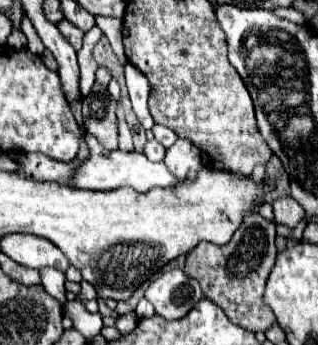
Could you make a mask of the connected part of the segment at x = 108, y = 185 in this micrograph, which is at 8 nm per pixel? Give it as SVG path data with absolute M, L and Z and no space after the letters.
M86 134L86 146L88 146L88 158L82 166L74 170L70 176L70 186L74 188L86 188L86 190L114 190L122 186L130 186L136 192L148 192L150 188L168 188L176 186L178 178L174 178L168 168L162 162L150 162L144 154L138 152L122 152L122 150L106 150L94 136Z

